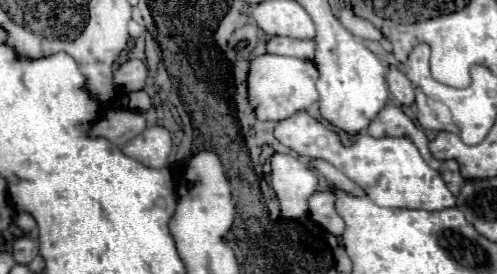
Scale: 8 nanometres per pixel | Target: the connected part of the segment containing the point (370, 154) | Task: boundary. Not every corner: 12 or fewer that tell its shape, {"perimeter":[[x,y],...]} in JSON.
{"perimeter":[[306,112],[274,128],[388,208],[456,206],[408,138],[344,146]]}

